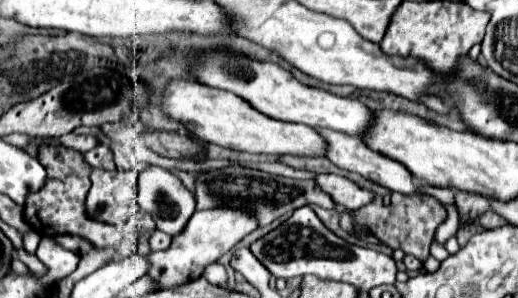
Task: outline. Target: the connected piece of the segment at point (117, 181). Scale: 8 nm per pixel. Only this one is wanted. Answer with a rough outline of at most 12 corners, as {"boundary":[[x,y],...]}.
{"boundary":[[93,168],[85,212],[123,226],[137,210],[123,172]]}

